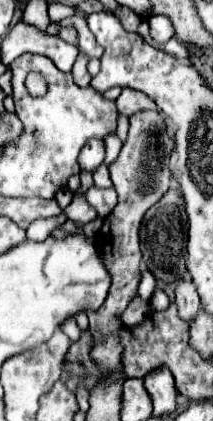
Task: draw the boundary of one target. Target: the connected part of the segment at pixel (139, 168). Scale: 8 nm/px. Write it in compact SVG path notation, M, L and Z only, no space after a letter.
M140 110L130 116L128 138L116 162L108 168L112 184L118 192L118 204L104 220L102 230L96 234L96 244L112 276L112 286L110 286L108 298L104 300L102 308L98 308L98 312L88 312L90 332L94 332L94 346L90 350L90 356L98 364L102 374L106 374L106 378L118 368L122 368L124 348L120 344L120 332L124 324L118 318L126 310L130 300L136 296L136 290L140 284L142 252L140 252L138 230L140 230L140 222L146 210L154 206L168 192L168 186L170 186L168 162L170 162L172 150L174 150L174 140L168 136L164 114L154 112L154 110Z

